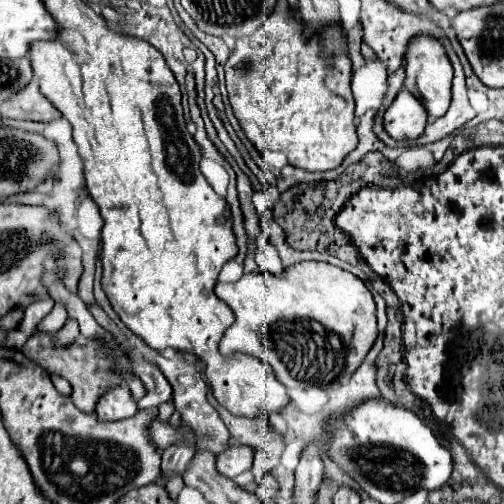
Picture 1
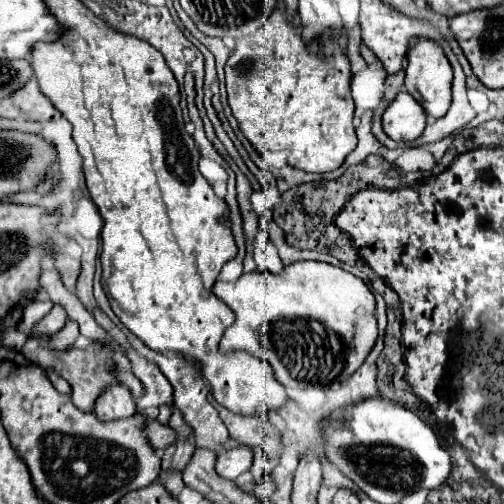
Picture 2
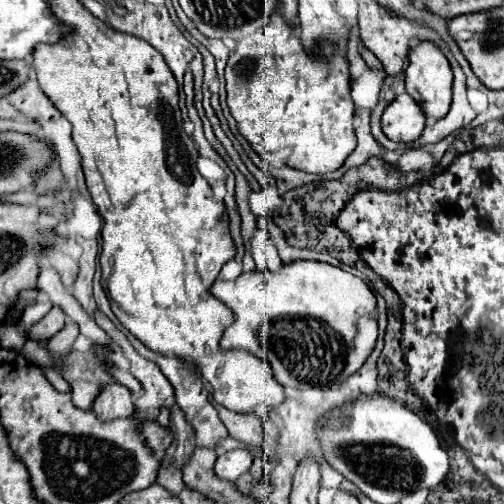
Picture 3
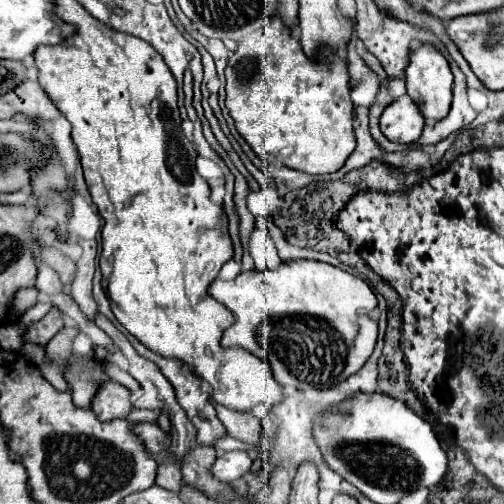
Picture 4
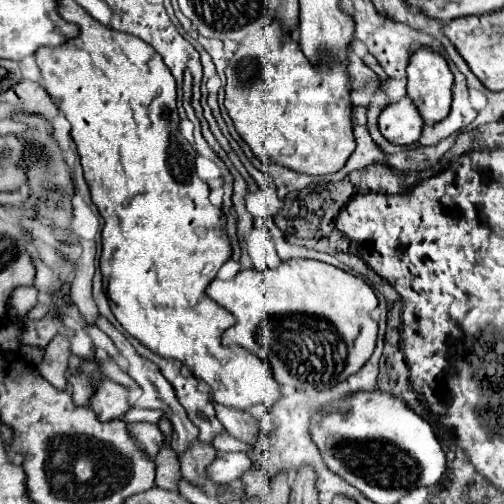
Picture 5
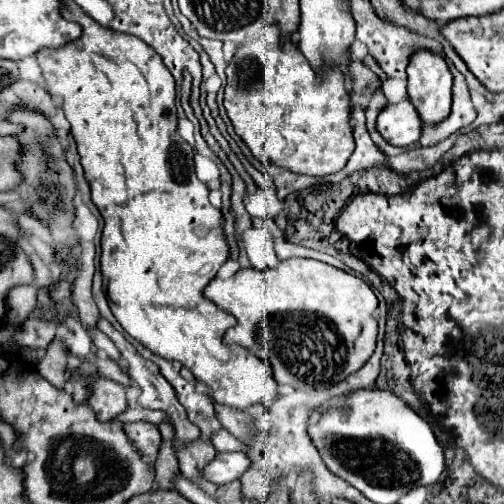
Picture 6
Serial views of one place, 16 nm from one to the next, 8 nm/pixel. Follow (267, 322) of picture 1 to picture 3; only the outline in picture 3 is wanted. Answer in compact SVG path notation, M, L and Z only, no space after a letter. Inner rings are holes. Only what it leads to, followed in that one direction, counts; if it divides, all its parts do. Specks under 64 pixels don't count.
M298 260L294 264L282 266L280 272L244 272L234 282L216 280L212 294L224 302L236 316L234 324L224 332L220 348L246 350L262 360L266 360L282 386L298 388L302 384L324 386L346 380L354 374L372 352L378 336L378 324L374 318L376 298L364 280L344 272L326 262Z

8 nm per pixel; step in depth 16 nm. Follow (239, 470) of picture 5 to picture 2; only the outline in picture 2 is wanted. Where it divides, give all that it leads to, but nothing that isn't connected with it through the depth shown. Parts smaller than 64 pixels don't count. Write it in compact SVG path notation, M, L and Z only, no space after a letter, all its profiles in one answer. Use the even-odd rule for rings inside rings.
M238 446L232 450L224 450L218 454L216 460L216 472L228 480L234 480L238 474L252 468L254 452L248 446Z

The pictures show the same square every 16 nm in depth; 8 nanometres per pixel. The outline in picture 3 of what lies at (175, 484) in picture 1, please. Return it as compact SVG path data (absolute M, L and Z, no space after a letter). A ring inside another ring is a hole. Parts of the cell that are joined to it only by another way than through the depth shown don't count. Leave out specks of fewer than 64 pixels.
M160 465L156 482L176 495L178 495L185 486L181 470L174 466L164 467Z

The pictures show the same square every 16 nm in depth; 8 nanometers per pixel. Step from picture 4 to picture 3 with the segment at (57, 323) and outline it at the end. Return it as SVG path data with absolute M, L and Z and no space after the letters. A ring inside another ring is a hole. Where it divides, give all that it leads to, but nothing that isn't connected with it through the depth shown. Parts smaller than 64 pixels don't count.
M54 306L50 310L50 314L46 318L42 318L40 324L32 326L28 338L34 338L34 340L40 340L40 338L52 338L58 330L64 328L64 320L66 320L66 314L60 306Z

